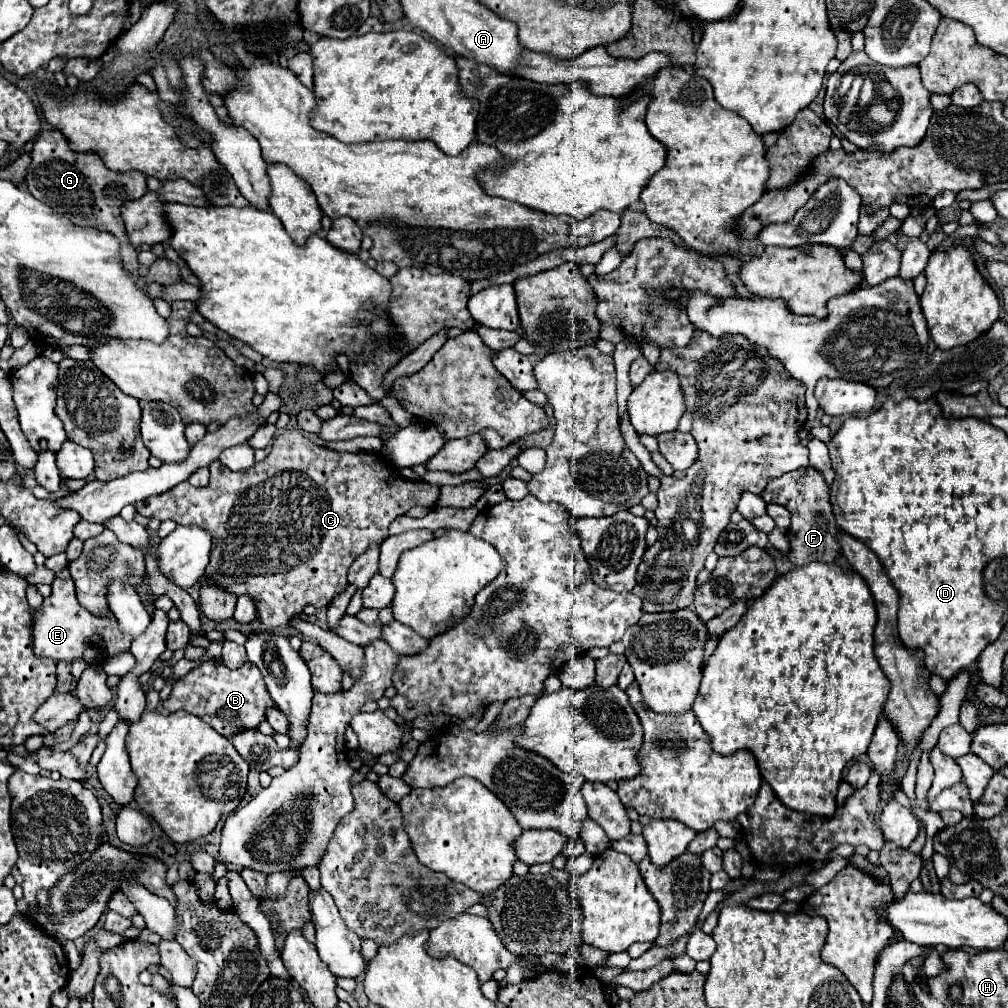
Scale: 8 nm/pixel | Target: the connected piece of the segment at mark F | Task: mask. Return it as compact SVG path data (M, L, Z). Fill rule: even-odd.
M810 466L798 468L794 472L786 472L780 478L768 480L764 492L760 494L766 504L780 504L788 508L792 514L792 524L788 528L788 540L790 540L790 552L788 560L794 566L804 566L808 562L834 562L842 556L842 548L836 540L838 526L832 512L830 502L830 486L828 482Z

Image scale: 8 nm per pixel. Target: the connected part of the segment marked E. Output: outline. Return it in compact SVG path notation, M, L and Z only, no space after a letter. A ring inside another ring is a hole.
M68 568L60 570L52 582L52 594L44 598L42 606L38 610L30 608L32 612L32 646L34 654L38 658L50 658L54 662L74 662L74 660L84 660L84 650L94 646L98 648L102 660L108 660L112 656L124 654L130 650L130 638L124 636L118 628L118 620L114 618L112 612L104 616L96 616L88 612L86 608L80 606L76 600L76 590L74 582L70 578Z

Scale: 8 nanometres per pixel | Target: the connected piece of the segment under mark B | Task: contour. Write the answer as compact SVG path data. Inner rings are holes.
M204 662L202 666L190 670L184 678L176 680L170 696L162 702L168 712L190 712L226 738L232 738L234 732L240 732L242 728L258 728L270 704L274 702L270 700L262 674L250 662L238 670L230 670L224 664L216 666L214 662Z

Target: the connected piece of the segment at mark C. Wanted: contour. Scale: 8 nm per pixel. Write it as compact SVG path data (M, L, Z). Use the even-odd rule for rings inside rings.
M284 430L278 438L274 438L274 444L272 444L272 452L268 454L266 460L262 462L256 462L252 468L244 470L244 472L232 472L230 468L226 468L222 462L212 462L210 464L210 484L206 488L194 488L190 486L188 482L182 482L178 484L176 488L164 492L164 494L158 494L158 496L150 496L146 500L140 500L134 504L136 512L146 516L146 518L158 518L160 522L164 520L174 520L176 524L182 524L182 526L192 526L196 524L198 528L206 530L212 534L212 554L210 554L210 562L206 566L206 572L204 572L204 578L208 584L216 584L218 588L234 594L234 596L250 596L254 606L256 606L256 614L258 614L258 620L264 624L266 630L272 630L272 628L278 628L278 626L286 626L290 616L296 616L300 614L308 604L316 606L316 608L322 608L322 606L328 606L332 602L332 598L340 592L346 590L348 586L348 580L346 580L346 572L348 568L352 566L352 562L364 554L368 550L370 544L378 544L382 540L388 538L388 526L398 518L398 516L404 516L412 506L426 506L426 508L434 508L434 504L438 502L438 496L440 496L440 486L434 486L434 484L428 484L428 482L412 482L412 480L402 480L398 478L398 484L392 484L396 480L394 476L394 470L392 470L392 464L386 462L380 454L368 454L368 452L358 452L358 454L344 454L344 452L332 452L332 450L326 450L322 446L316 446L312 444L306 436L300 434L300 430ZM258 602L264 606L264 610L258 610Z

